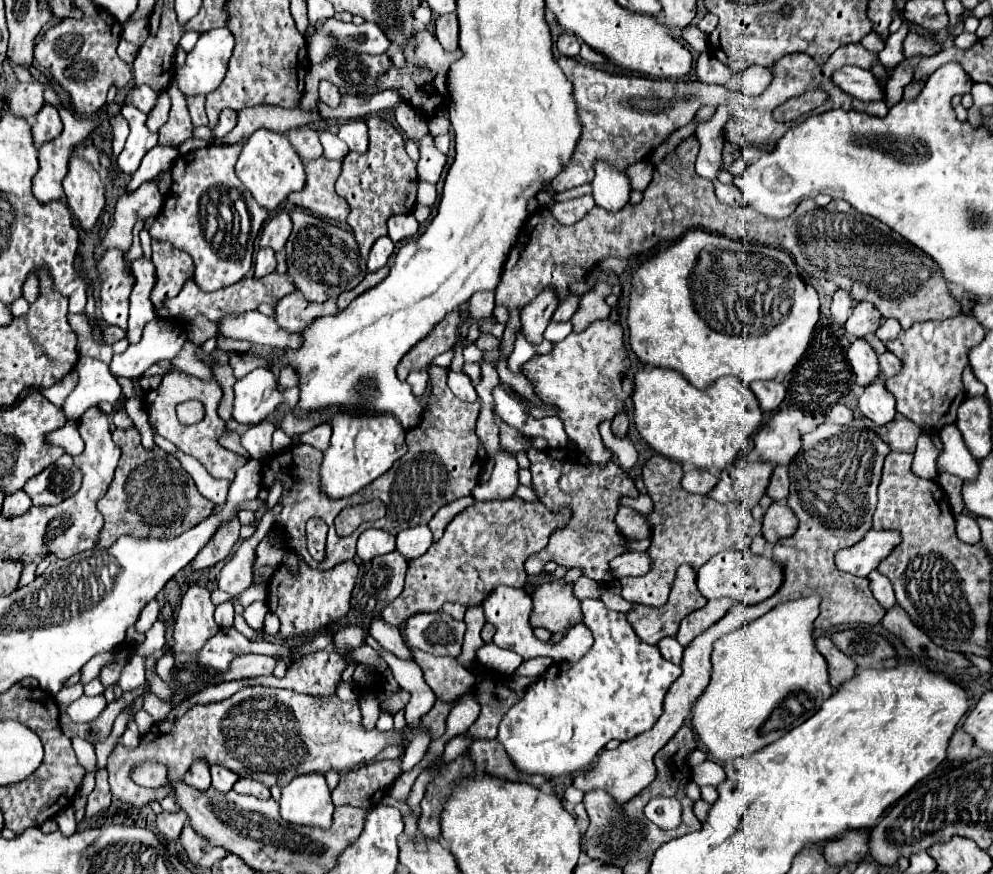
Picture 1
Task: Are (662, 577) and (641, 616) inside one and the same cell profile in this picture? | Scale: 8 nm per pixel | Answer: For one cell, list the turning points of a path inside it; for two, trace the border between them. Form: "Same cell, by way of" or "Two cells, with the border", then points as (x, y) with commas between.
Two cells, with the border (633, 604), (655, 608), (663, 607), (668, 600), (676, 571), (683, 564), (690, 564), (697, 570)

